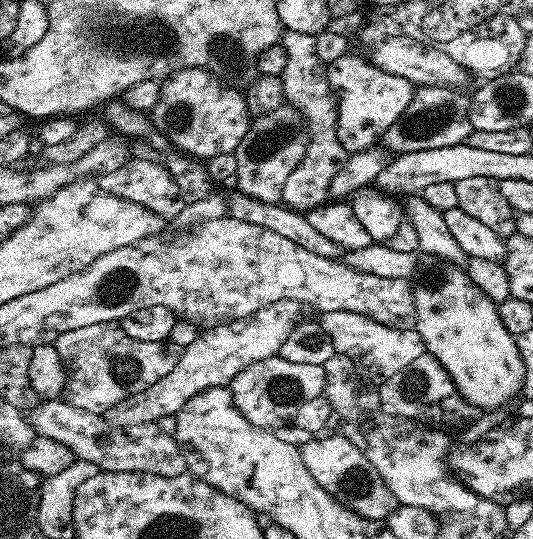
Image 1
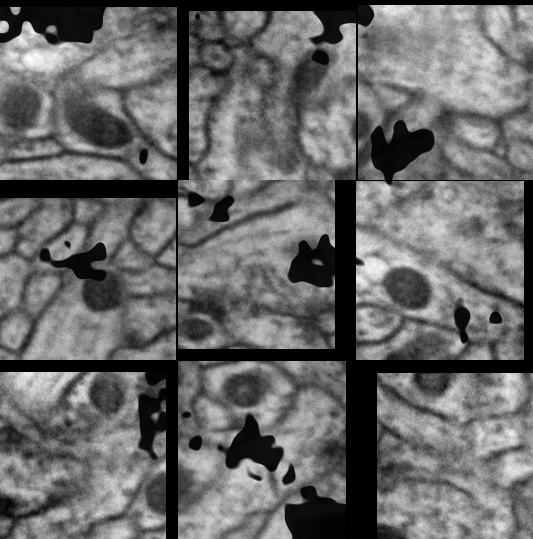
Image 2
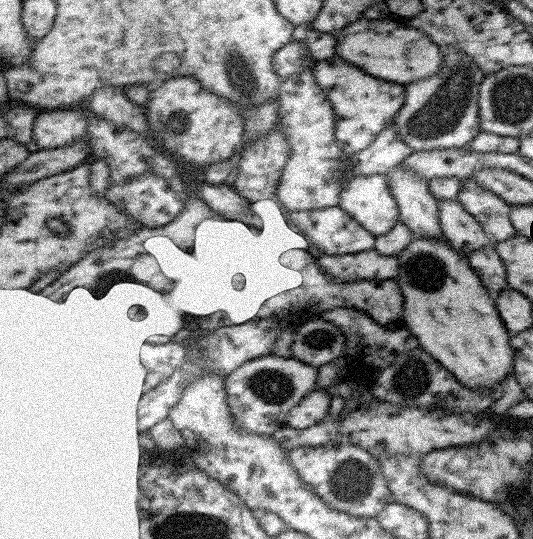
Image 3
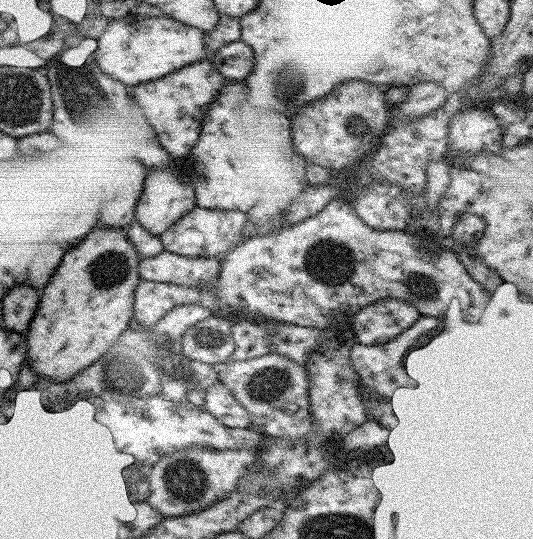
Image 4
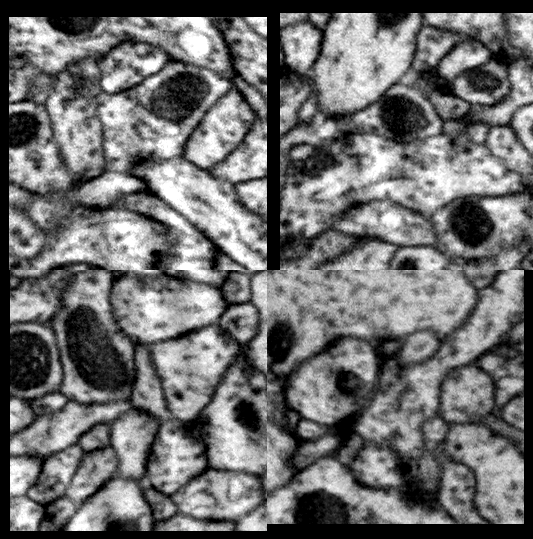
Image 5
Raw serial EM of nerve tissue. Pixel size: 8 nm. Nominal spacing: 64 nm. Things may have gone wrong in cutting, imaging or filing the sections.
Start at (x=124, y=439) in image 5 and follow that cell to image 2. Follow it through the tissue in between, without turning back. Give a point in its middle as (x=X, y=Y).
(x=114, y=227)

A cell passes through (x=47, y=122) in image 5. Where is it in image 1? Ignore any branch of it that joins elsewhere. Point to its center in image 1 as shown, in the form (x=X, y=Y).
(x=268, y=393)

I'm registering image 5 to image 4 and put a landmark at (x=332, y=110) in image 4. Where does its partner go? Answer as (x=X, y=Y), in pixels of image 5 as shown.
(x=323, y=364)

